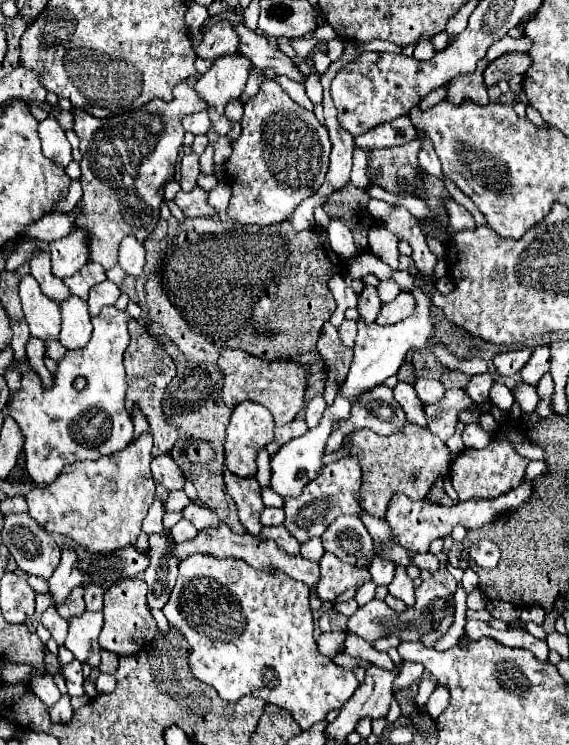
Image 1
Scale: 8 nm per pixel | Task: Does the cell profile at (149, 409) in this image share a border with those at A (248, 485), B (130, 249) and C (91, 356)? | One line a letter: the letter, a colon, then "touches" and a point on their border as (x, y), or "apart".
A: apart
B: apart
C: touches (124, 365)

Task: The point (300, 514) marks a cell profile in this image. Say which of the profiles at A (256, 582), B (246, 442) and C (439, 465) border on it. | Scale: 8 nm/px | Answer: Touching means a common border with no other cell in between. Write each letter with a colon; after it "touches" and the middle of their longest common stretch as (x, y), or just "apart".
A: apart
B: apart
C: touches (360, 479)

